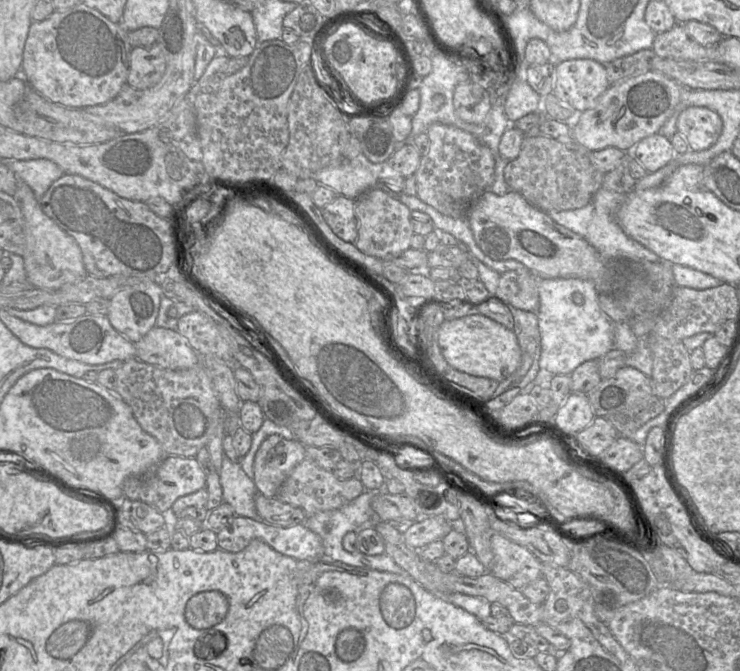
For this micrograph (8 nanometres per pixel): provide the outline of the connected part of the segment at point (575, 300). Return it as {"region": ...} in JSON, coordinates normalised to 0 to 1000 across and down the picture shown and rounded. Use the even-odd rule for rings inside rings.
{"region":[[[724,414],[730,446],[724,466],[731,501],[728,548],[749,559],[770,559],[784,542],[809,535],[828,519],[828,481],[811,461],[800,419]]]}

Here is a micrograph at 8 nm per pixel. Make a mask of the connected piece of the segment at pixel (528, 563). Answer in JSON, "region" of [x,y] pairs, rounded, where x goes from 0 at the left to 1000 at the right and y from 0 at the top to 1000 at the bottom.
{"region":[[[674,794],[664,800],[666,838],[664,852],[669,860],[697,878],[732,858],[731,836],[712,817],[688,805]]]}

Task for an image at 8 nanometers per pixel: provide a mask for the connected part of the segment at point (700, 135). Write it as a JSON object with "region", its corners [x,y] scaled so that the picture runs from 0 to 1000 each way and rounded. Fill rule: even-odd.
{"region":[[[932,158],[920,164],[914,186],[915,197],[924,204],[935,225],[958,222],[969,212],[977,191],[970,168],[947,158]]]}

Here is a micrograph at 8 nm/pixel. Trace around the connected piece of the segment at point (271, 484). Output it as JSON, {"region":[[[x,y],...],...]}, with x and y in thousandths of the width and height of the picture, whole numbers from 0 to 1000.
{"region":[[[377,647],[362,650],[343,684],[342,717],[349,735],[372,741],[396,697],[412,684],[414,666],[401,654],[388,656]]]}

